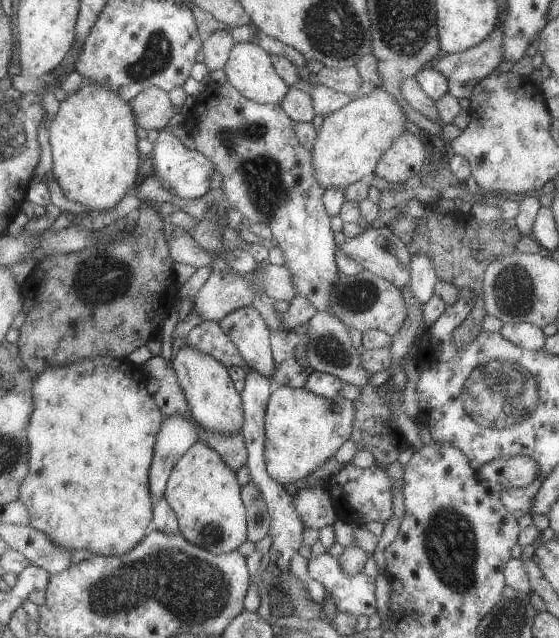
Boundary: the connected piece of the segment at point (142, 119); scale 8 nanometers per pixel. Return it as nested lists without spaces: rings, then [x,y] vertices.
[[[148,87],[141,90],[129,105],[135,114],[137,125],[146,130],[162,130],[175,115],[175,107],[169,94],[158,87]]]

